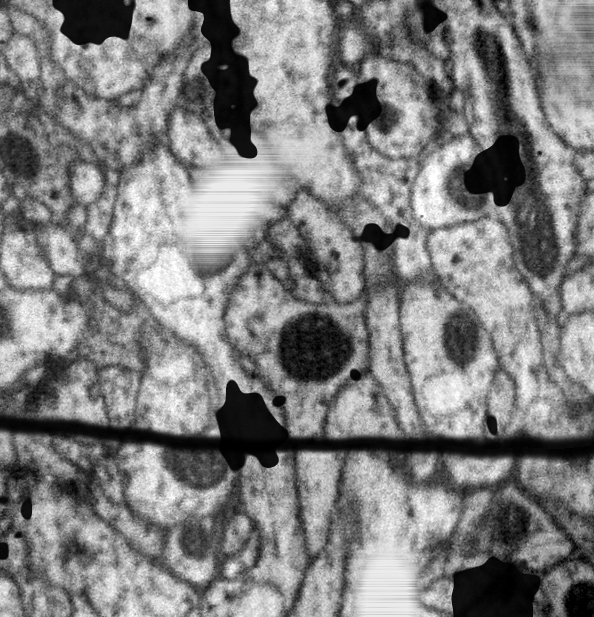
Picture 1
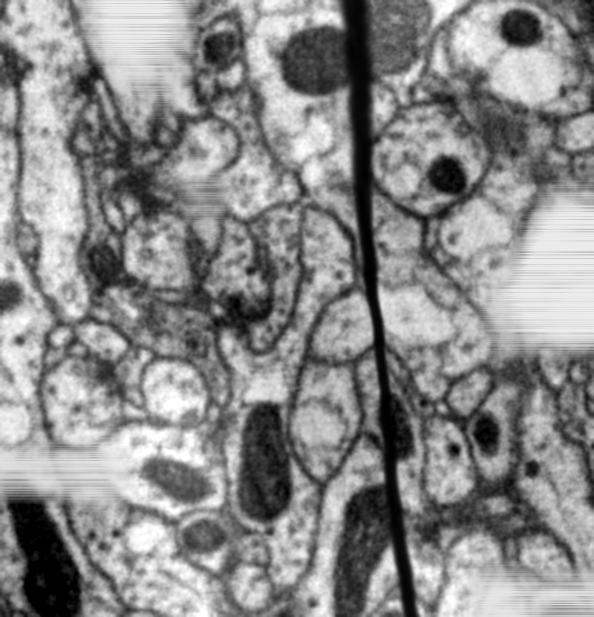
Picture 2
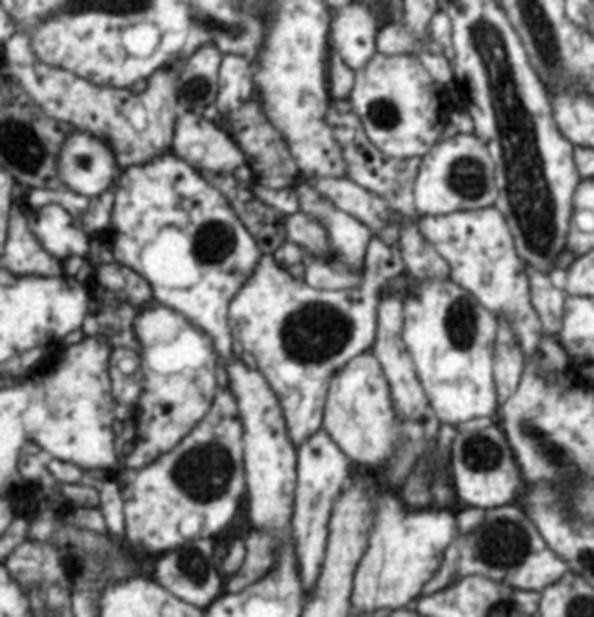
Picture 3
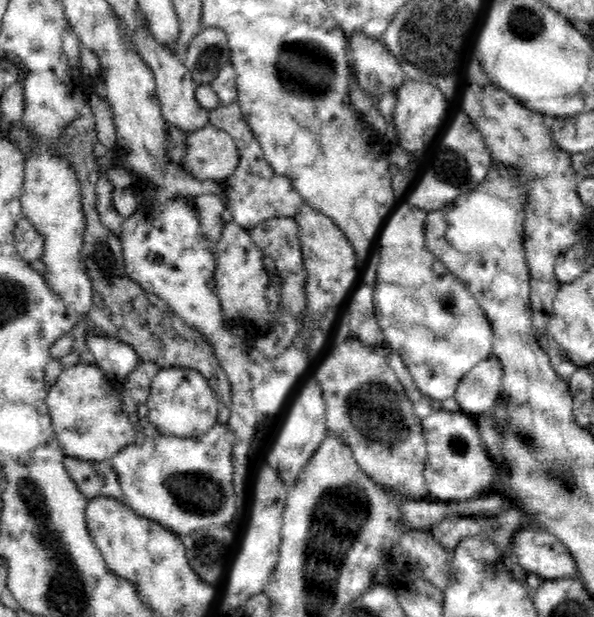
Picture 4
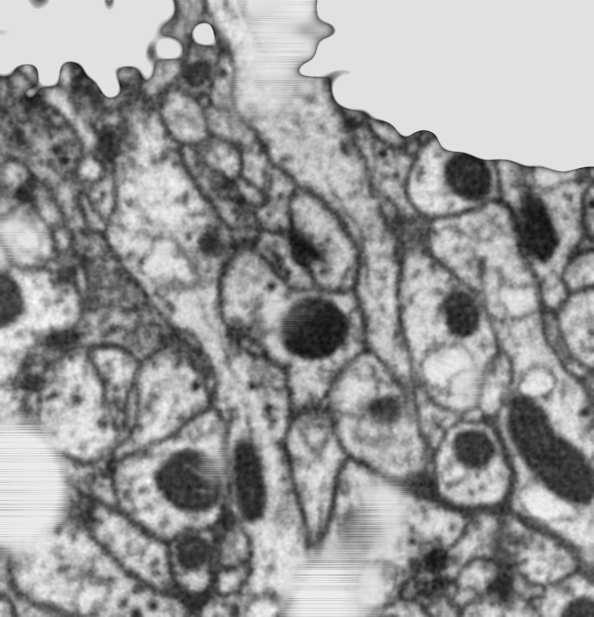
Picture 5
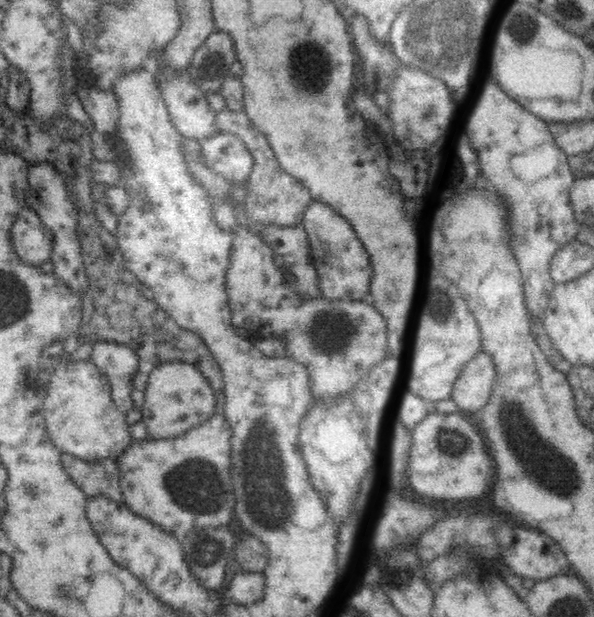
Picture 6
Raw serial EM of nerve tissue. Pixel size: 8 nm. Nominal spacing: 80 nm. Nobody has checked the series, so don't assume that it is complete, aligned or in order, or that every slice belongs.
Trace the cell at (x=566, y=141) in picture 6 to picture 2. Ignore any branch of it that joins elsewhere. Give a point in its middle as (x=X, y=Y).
(x=581, y=134)

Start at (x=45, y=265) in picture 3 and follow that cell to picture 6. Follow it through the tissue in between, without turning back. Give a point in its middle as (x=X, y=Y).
(x=32, y=243)

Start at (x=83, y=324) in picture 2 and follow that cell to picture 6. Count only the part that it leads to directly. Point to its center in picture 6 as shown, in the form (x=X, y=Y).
(x=116, y=361)

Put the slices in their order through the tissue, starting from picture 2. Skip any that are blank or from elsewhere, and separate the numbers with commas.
2, 4, 6, 5, 1, 3

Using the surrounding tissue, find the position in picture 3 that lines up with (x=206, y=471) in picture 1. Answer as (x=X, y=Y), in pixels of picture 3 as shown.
(x=205, y=491)

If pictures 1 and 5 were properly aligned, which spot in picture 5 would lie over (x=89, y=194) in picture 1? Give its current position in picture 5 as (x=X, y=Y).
(x=90, y=181)

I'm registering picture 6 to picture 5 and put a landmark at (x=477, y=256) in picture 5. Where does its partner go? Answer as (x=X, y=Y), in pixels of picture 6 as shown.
(x=455, y=249)

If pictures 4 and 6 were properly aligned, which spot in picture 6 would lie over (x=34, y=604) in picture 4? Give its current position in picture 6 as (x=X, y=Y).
(x=32, y=601)

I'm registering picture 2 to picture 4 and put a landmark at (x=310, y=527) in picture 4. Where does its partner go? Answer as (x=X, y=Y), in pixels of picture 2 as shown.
(x=347, y=533)

